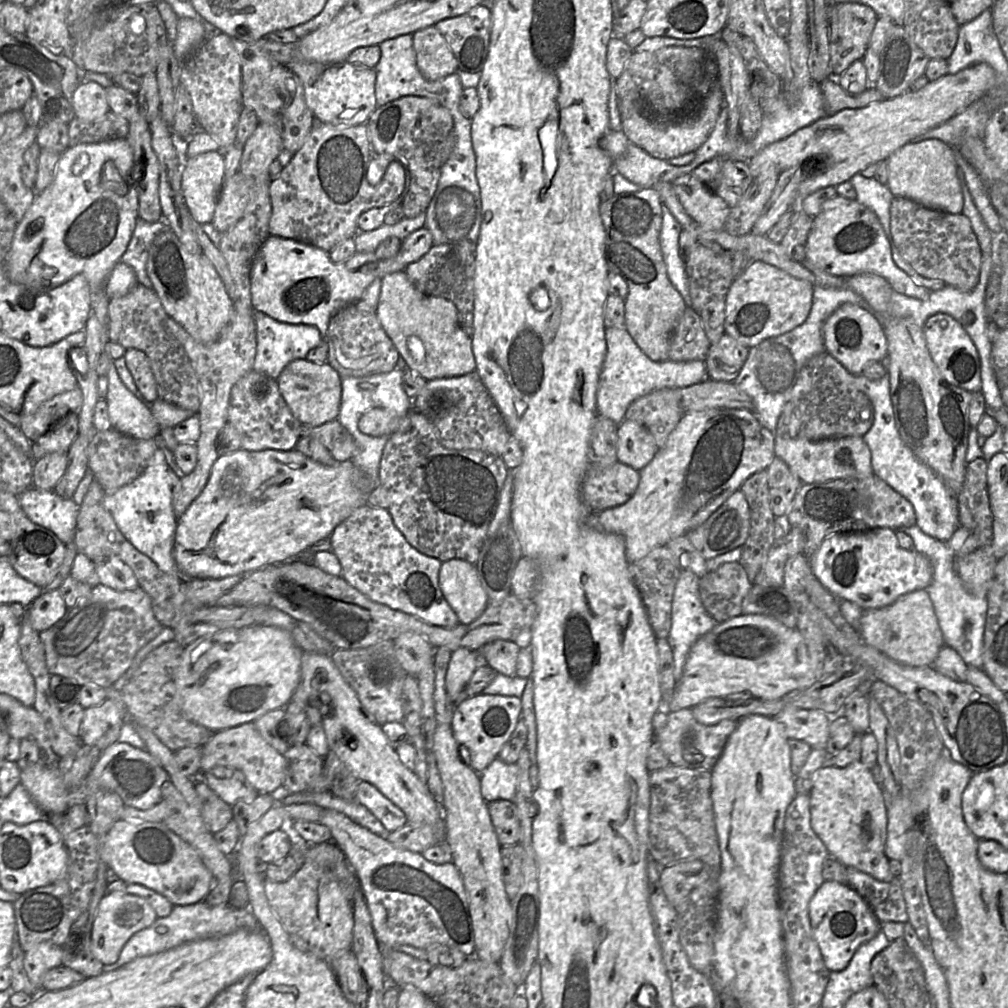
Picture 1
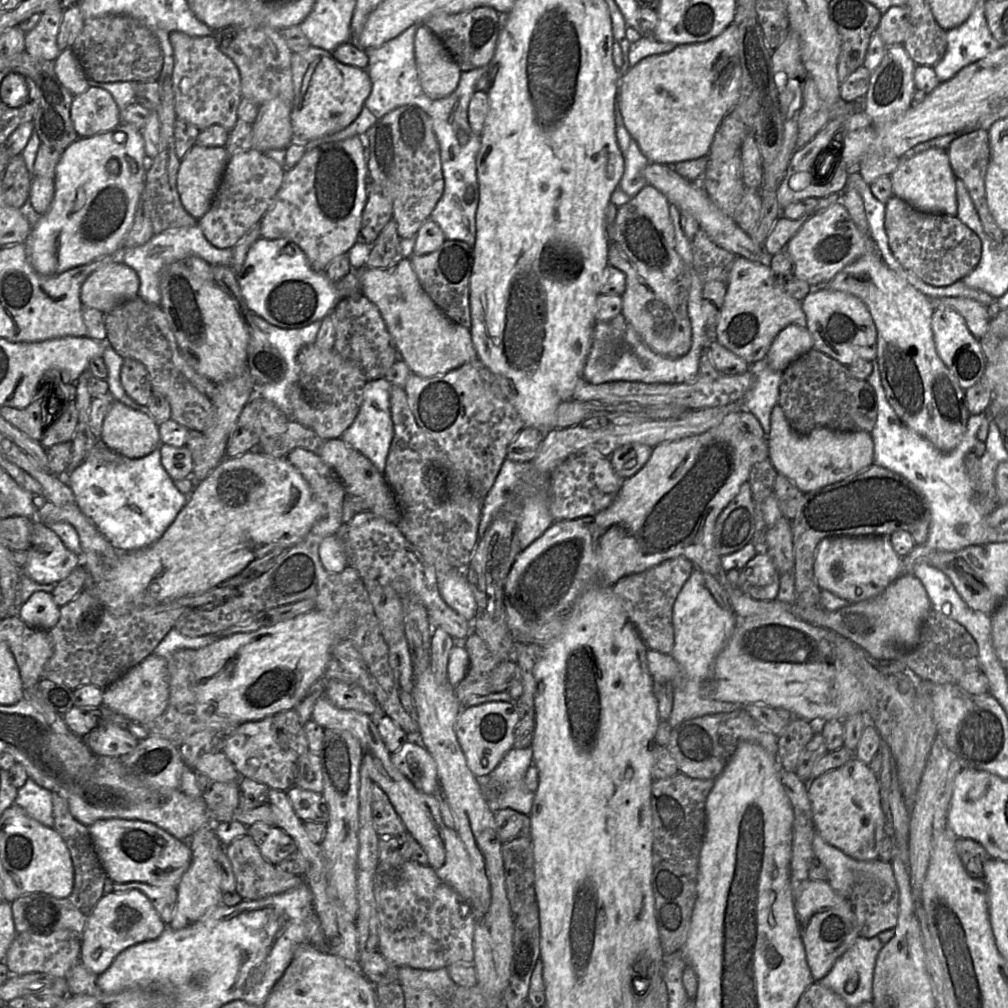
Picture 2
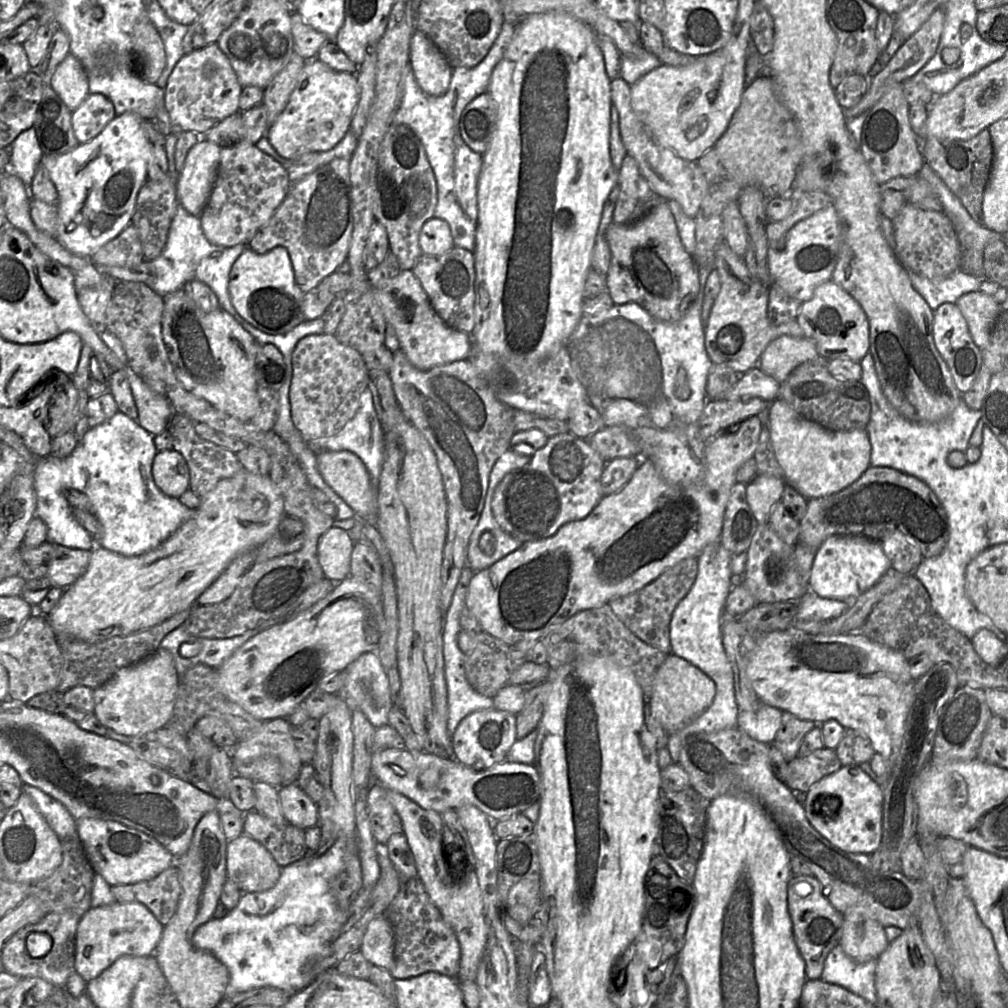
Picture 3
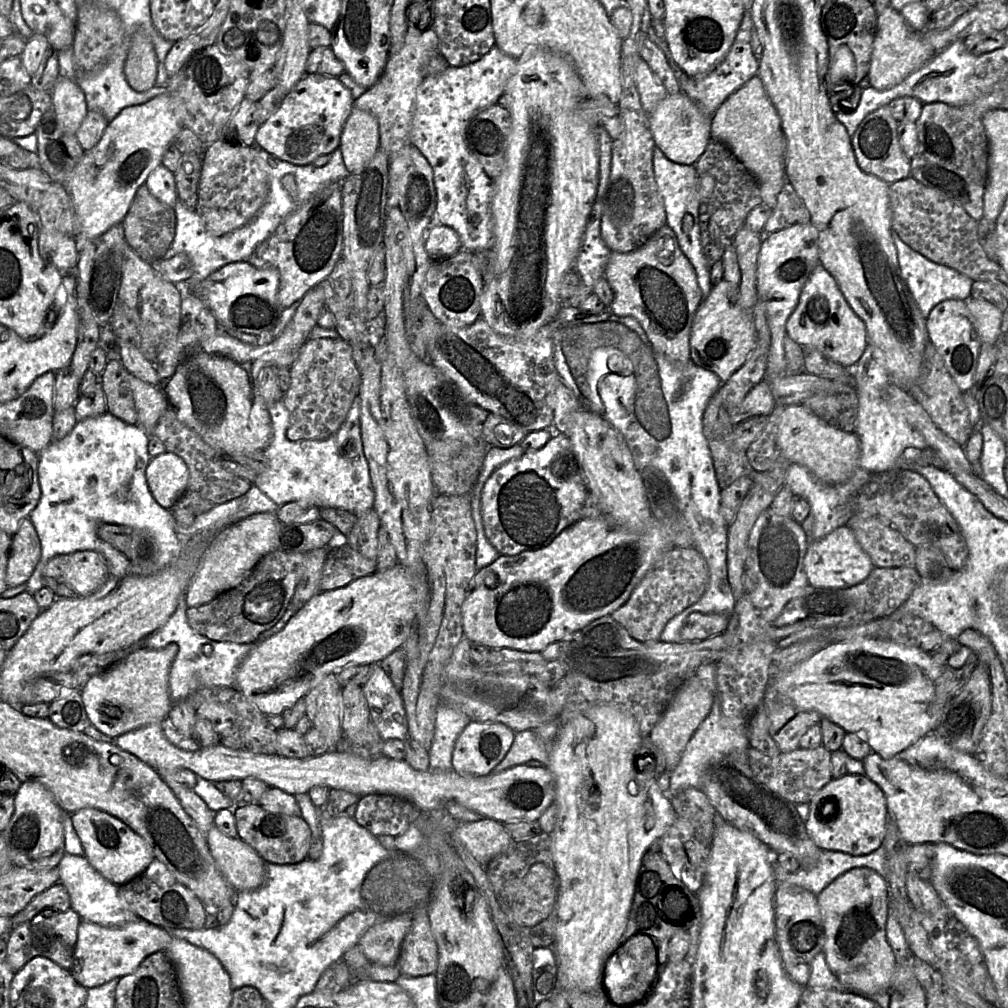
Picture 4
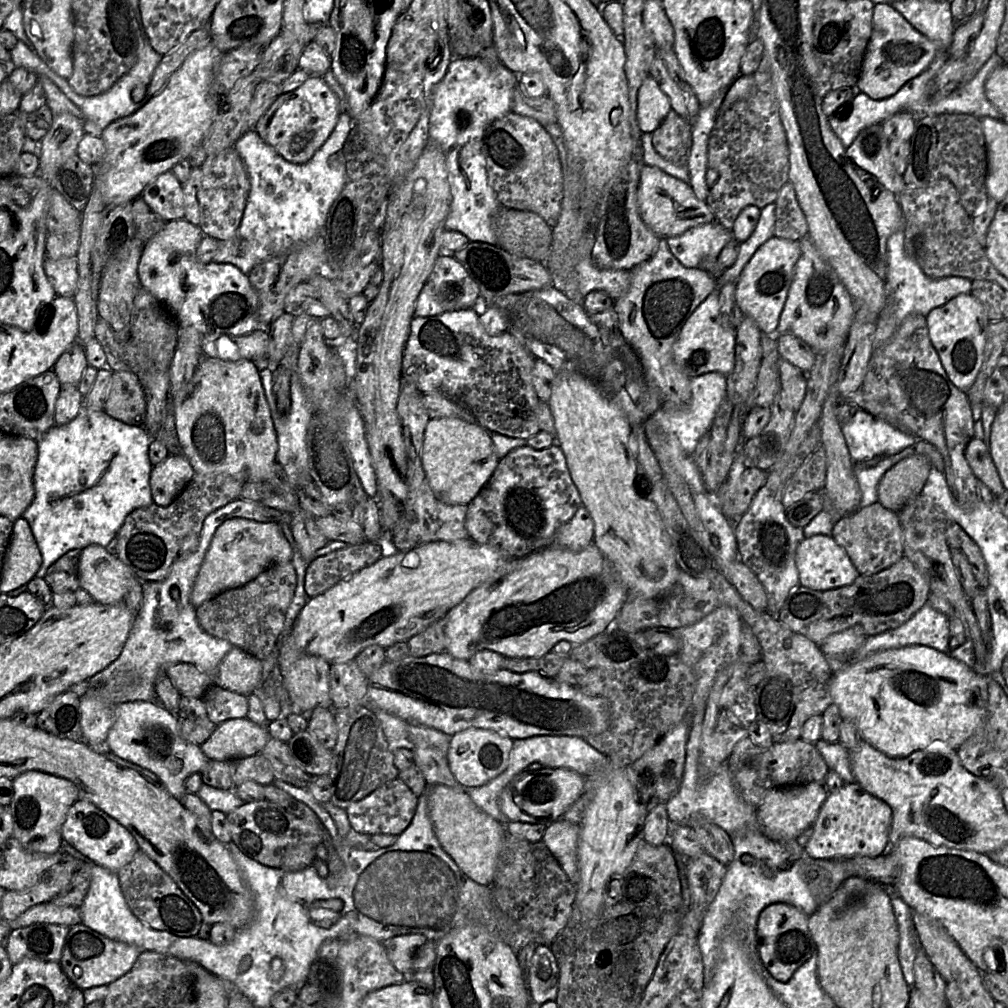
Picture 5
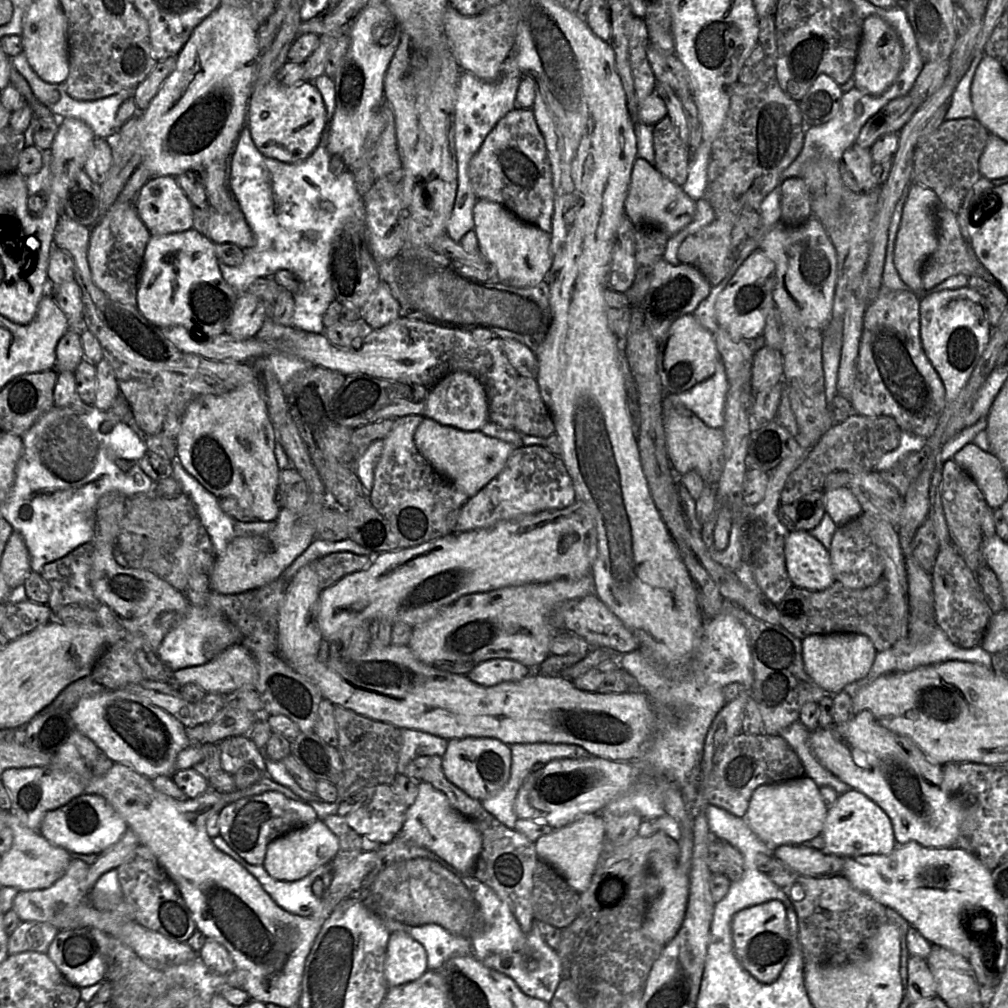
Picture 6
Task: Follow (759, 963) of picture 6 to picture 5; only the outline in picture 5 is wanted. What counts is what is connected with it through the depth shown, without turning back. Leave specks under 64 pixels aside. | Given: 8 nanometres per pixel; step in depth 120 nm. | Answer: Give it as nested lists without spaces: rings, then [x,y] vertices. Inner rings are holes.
[[[771,903],[759,913],[757,953],[765,971],[778,982],[787,982],[794,972],[815,954],[815,943],[808,926],[808,915],[787,903]]]

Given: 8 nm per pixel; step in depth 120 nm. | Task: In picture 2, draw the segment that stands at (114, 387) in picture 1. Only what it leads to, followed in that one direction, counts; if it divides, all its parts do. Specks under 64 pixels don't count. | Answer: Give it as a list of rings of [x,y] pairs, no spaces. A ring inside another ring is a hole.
[[[114,400],[104,419],[100,440],[128,458],[142,458],[160,444],[158,424],[147,413]]]

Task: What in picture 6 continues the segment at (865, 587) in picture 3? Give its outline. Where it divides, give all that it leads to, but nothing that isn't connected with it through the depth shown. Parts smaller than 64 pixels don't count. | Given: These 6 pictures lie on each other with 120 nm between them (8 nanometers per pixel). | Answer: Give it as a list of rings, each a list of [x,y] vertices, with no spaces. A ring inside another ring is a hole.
[[[808,531],[790,532],[784,553],[787,572],[794,587],[824,590],[836,581],[830,551]]]

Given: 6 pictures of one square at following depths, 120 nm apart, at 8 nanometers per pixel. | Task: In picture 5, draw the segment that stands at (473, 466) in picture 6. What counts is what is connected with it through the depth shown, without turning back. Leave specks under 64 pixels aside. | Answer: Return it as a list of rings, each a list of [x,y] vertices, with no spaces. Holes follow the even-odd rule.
[[[430,418],[422,445],[422,465],[435,495],[451,504],[468,504],[488,482],[501,459],[495,452],[491,433],[478,423],[457,418]]]

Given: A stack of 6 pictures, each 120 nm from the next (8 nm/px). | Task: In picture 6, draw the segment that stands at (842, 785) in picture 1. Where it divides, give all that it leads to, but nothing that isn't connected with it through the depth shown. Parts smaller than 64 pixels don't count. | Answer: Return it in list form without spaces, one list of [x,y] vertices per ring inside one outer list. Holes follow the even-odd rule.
[[[850,789],[838,796],[836,802],[827,810],[822,836],[824,848],[822,851],[836,856],[864,856],[889,854],[896,847],[893,825],[886,812],[863,793]]]

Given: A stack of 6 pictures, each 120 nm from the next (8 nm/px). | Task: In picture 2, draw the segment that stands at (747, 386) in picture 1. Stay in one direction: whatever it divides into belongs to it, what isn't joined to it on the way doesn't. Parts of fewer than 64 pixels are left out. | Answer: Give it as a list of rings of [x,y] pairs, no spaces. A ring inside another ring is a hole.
[[[765,359],[750,365],[750,370],[754,376],[754,383],[743,397],[742,403],[744,409],[758,419],[768,436],[771,429],[771,412],[779,401],[783,372],[771,369]]]

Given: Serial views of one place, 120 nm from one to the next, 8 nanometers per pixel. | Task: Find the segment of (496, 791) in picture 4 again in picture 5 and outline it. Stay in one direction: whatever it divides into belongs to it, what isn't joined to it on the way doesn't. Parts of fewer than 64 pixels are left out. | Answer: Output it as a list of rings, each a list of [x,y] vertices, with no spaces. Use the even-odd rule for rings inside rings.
[[[129,701],[115,709],[115,721],[106,742],[118,757],[154,773],[176,799],[181,800],[187,790],[184,781],[192,773],[200,773],[211,760],[200,746],[186,741],[179,732],[180,719],[158,702]],[[541,767],[537,770],[523,770],[516,774],[502,790],[499,806],[508,821],[549,824],[563,817],[567,809],[572,806],[584,793],[585,776],[565,768]]]

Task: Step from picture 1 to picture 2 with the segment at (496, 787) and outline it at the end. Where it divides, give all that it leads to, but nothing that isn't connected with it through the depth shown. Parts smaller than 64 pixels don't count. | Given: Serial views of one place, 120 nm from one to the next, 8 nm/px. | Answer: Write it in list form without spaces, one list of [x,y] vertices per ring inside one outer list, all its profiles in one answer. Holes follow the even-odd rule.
[[[511,748],[490,773],[502,787],[502,793],[491,804],[491,809],[510,808],[527,816],[530,815],[534,792],[525,783],[527,769],[533,764],[533,751],[527,748]]]

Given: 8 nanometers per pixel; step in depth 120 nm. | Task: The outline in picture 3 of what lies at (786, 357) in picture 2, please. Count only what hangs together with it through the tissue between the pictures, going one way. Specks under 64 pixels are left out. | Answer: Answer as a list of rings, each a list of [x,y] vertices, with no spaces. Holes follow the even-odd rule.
[[[782,335],[768,344],[757,366],[782,383],[796,367],[817,357],[813,341]]]

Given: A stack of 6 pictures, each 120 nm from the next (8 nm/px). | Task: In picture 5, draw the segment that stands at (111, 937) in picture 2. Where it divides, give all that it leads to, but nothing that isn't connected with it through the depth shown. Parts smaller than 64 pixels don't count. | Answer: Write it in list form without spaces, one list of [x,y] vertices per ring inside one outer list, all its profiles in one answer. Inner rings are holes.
[[[79,923],[69,929],[59,964],[70,981],[76,987],[85,990],[100,985],[108,985],[126,974],[142,951],[137,946],[109,939]]]

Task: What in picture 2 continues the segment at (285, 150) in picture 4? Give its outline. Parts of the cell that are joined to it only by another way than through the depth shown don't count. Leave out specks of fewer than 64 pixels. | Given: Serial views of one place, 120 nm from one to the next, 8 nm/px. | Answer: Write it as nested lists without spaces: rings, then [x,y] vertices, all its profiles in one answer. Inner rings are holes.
[[[310,46],[302,52],[293,52],[291,68],[294,87],[294,102],[290,113],[294,142],[308,142],[337,133],[349,126],[360,114],[372,88],[366,69],[343,64],[331,52]]]

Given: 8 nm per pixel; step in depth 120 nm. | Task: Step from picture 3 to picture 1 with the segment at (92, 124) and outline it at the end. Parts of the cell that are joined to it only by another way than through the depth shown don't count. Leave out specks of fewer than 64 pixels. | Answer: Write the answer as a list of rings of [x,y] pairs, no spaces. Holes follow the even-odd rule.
[[[94,81],[81,82],[73,93],[75,117],[92,122],[103,117],[110,111],[106,89]]]

